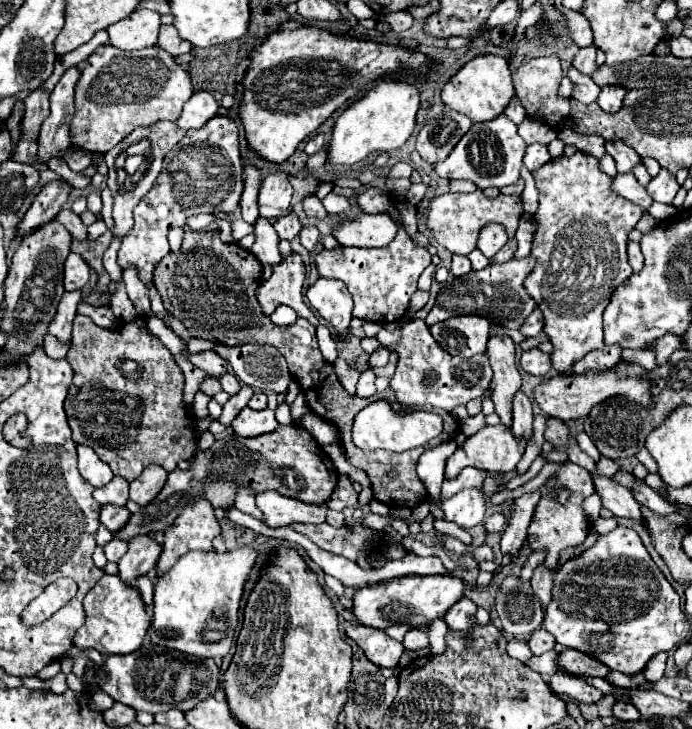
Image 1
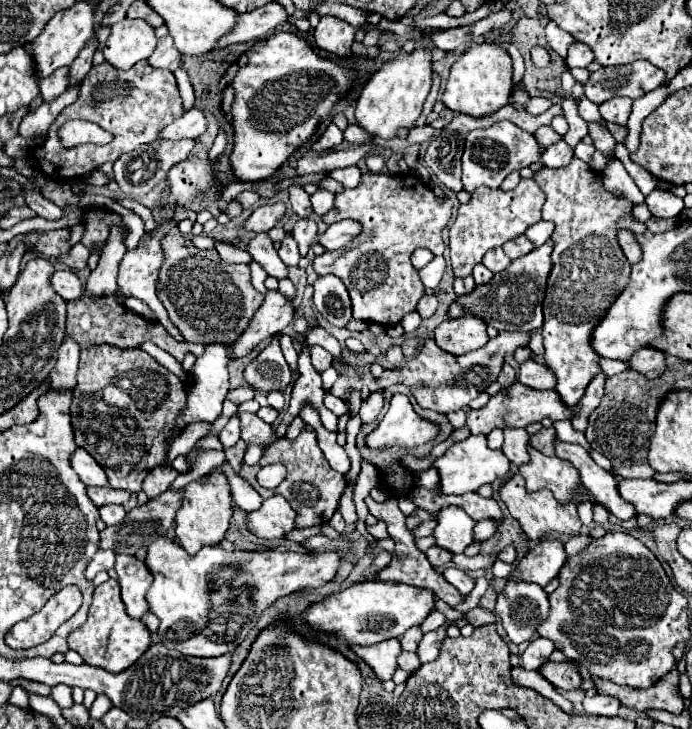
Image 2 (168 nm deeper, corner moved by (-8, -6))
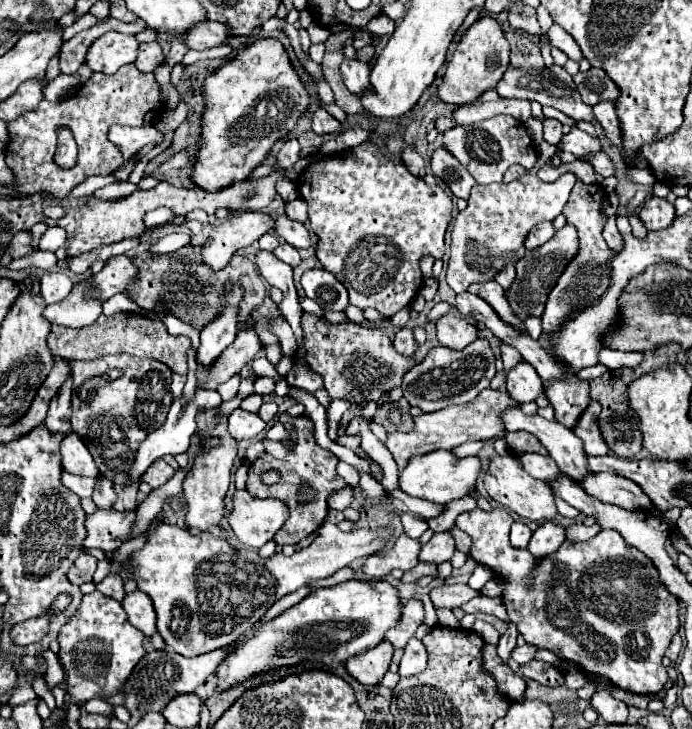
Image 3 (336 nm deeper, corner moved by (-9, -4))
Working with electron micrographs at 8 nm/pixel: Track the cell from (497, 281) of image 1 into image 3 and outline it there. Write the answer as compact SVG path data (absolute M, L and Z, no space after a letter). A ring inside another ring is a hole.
M565 225L561 231L557 231L553 235L553 239L549 239L545 245L541 245L533 251L527 251L525 257L521 261L517 261L515 281L505 291L505 297L521 321L525 321L527 317L543 315L549 291L555 287L561 271L565 269L565 263L569 263L569 259L573 259L575 253L577 253L577 231L571 225Z

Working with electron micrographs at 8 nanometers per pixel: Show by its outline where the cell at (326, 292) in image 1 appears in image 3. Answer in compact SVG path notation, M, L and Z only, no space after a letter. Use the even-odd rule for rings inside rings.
M311 269L301 277L303 291L323 311L345 311L349 307L347 289L325 269Z

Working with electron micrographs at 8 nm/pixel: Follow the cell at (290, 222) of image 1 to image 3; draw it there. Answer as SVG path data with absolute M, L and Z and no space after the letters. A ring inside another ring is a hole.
M281 243L273 253L275 253L277 259L281 259L283 263L287 263L291 267L297 267L301 263L301 257L299 257L297 249L293 245L289 245L289 243Z

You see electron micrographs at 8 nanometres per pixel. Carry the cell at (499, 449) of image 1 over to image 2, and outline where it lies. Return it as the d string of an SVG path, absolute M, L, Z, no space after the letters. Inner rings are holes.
M470 435L464 441L458 441L448 447L448 451L434 459L432 467L438 471L438 491L440 493L452 493L452 495L462 495L468 491L476 491L478 487L492 483L494 479L506 479L510 473L510 461L502 451L492 451L486 445L486 437L480 435Z

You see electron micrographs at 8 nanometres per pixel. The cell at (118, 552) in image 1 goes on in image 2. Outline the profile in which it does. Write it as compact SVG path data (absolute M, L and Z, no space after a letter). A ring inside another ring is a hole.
M96 551L94 559L88 563L88 567L84 571L84 577L92 581L98 571L110 571L114 567L114 559L116 559L116 553L112 553L112 551Z

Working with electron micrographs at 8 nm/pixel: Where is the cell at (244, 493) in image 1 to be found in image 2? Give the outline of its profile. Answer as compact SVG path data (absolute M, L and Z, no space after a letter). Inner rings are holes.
M224 463L220 469L228 475L228 481L230 481L230 487L232 487L232 495L234 495L234 503L236 503L240 509L244 509L246 513L256 511L256 509L258 509L258 499L260 499L260 495L254 491L254 487L248 485L248 481L244 481L242 477L234 475L230 463Z

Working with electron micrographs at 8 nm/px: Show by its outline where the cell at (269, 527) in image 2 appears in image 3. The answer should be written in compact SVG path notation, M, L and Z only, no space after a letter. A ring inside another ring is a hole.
M237 491L229 525L243 545L259 549L275 537L287 517L289 507L279 499L259 499L247 491Z

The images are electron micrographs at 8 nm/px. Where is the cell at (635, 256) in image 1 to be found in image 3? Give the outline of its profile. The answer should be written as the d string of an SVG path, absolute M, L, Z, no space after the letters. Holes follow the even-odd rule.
M609 217L607 223L605 223L605 229L603 229L603 237L607 241L607 245L613 249L613 251L621 251L623 249L623 237L615 225L615 217Z

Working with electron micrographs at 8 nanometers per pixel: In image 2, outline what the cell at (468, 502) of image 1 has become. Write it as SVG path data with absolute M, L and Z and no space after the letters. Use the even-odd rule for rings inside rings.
M446 507L440 511L434 539L440 549L450 553L462 553L472 543L472 529L476 521L470 519L460 507Z

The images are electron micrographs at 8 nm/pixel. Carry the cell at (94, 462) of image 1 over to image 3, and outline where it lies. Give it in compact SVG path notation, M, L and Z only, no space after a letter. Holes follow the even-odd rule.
M69 433L61 441L61 457L63 457L63 469L73 475L85 475L85 477L99 475L93 457L89 455L87 447L81 443L81 437L75 433Z

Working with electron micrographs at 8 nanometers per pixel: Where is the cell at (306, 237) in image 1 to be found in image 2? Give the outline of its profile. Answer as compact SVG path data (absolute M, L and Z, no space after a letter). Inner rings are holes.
M298 219L296 221L292 235L300 245L300 255L302 257L308 253L308 247L316 241L316 237L318 237L316 231L318 231L318 227L316 227L316 223L312 219Z

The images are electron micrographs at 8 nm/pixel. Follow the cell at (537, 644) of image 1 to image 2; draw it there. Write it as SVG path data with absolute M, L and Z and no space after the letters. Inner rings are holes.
M544 637L534 639L534 641L526 647L526 651L522 653L522 667L524 667L526 671L536 671L536 669L540 669L540 665L544 665L544 663L548 661L548 657L550 657L552 651L554 651L552 641L548 641L548 639L544 639Z

